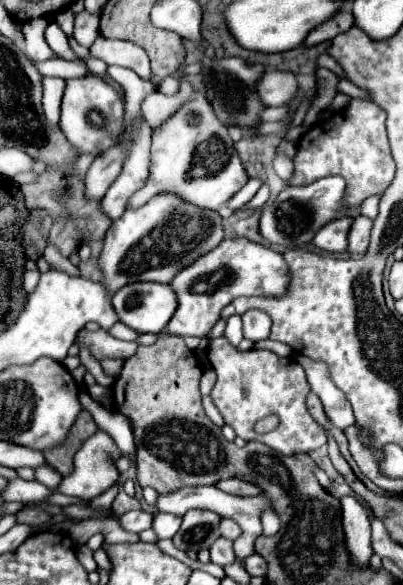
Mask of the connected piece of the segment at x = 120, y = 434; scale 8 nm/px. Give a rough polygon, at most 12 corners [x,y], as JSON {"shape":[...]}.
{"shape":[[83,388],[81,404],[123,454],[133,452],[127,416],[105,410]]}

